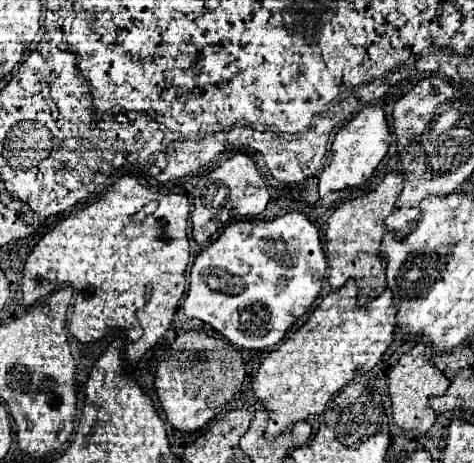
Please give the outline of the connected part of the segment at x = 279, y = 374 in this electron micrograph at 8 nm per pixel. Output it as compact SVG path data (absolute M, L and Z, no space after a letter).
M354 281L328 293L310 313L308 323L272 351L258 369L254 395L272 415L266 437L270 439L292 423L320 415L334 393L352 379L368 373L380 361L388 345L394 341L394 329L396 305L392 303L392 291L386 289L366 305L358 305Z

